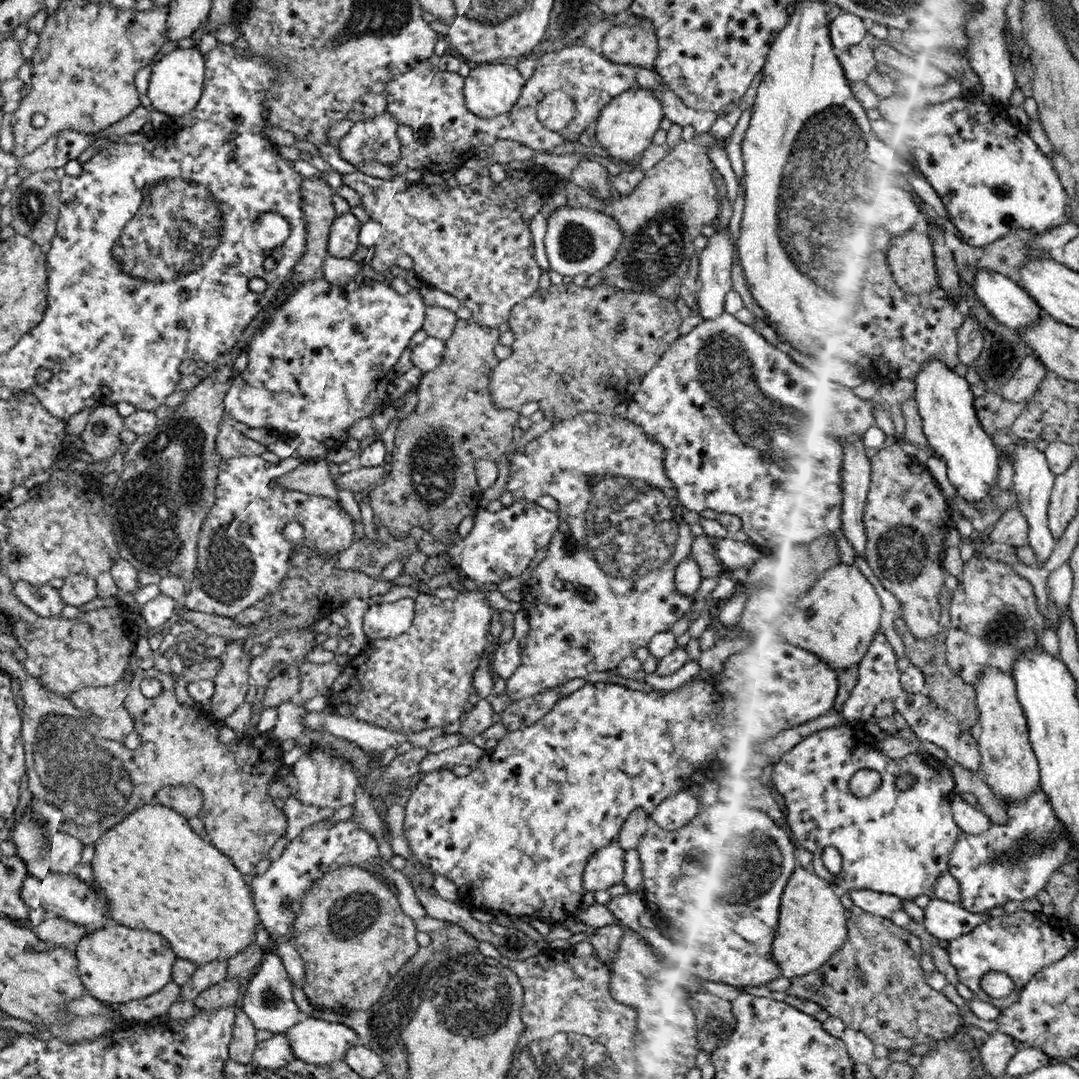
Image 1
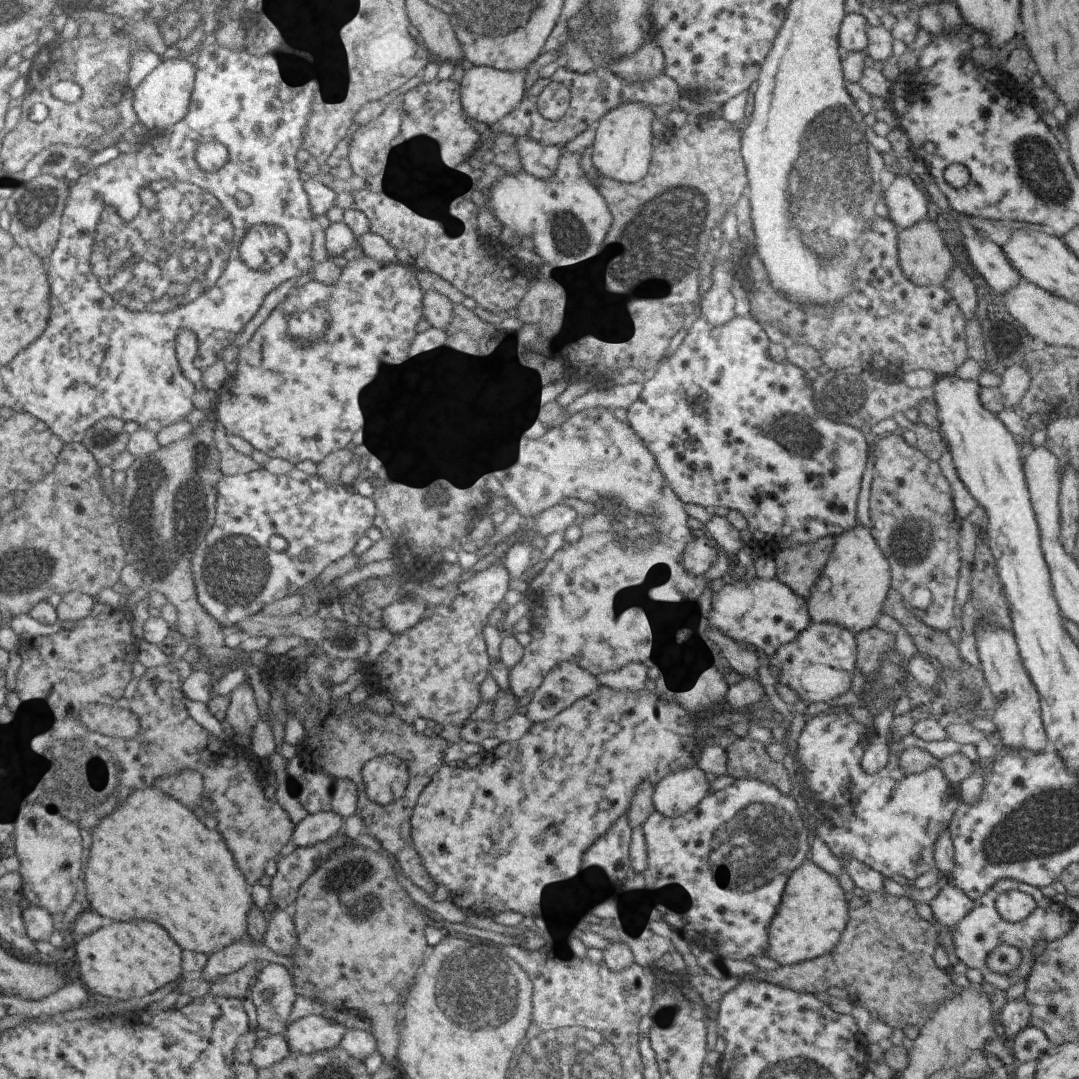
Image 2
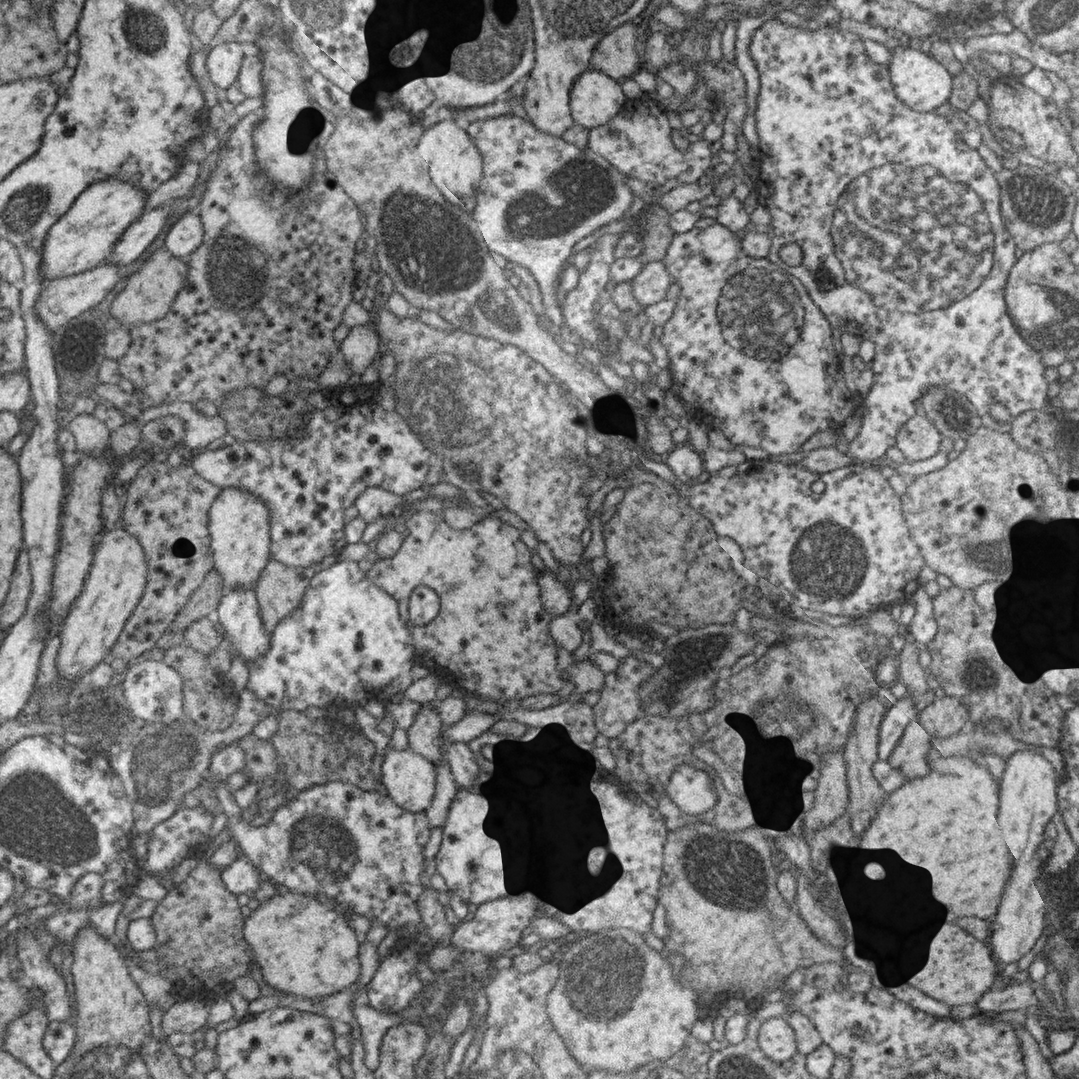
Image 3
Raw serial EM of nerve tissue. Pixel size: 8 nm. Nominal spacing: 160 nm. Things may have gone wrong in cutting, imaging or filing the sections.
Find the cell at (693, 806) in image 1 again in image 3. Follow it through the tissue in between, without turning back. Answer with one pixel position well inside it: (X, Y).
(410, 780)

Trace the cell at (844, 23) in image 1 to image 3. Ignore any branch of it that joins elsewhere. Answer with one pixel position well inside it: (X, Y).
(223, 61)

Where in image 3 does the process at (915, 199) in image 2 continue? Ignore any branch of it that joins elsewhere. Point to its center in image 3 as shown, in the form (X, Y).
(184, 238)

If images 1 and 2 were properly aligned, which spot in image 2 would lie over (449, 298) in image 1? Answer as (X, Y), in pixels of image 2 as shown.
(452, 296)

